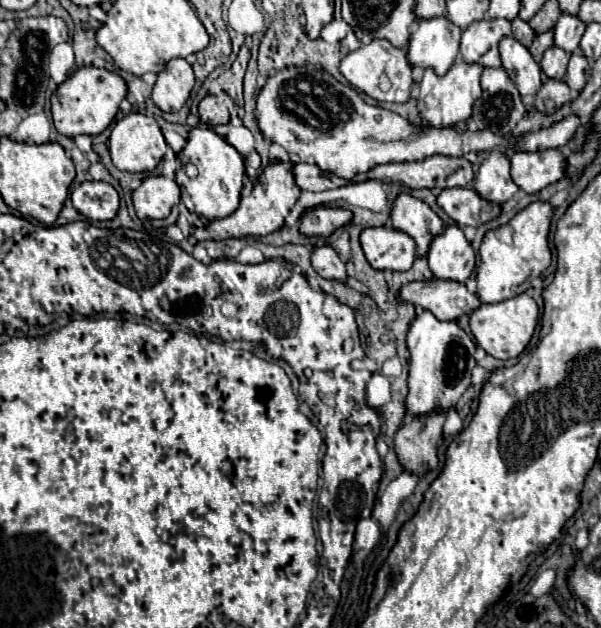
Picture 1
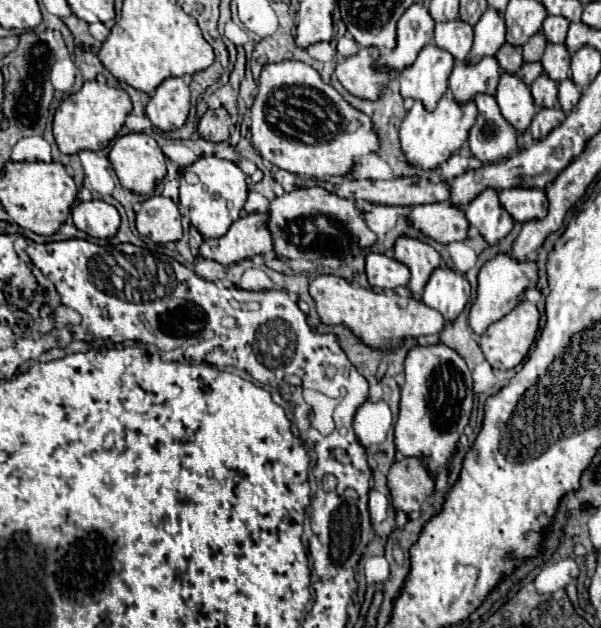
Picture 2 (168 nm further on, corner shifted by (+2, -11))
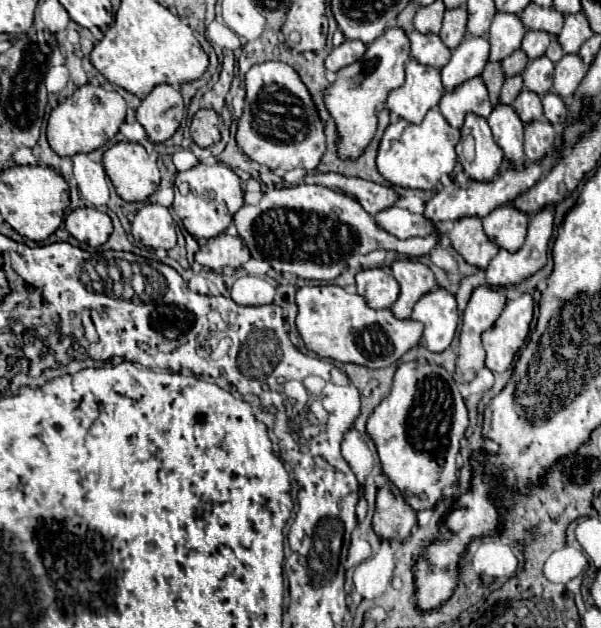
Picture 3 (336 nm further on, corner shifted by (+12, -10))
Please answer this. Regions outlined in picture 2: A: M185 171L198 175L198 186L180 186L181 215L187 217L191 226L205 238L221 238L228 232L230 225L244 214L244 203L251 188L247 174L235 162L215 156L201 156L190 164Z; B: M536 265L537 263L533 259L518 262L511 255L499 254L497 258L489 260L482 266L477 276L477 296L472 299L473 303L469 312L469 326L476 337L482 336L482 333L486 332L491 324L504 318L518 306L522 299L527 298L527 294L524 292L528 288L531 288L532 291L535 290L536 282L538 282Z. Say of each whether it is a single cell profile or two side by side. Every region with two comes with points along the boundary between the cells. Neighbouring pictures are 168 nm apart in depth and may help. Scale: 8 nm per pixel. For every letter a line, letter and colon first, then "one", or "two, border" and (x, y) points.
A: one
B: one

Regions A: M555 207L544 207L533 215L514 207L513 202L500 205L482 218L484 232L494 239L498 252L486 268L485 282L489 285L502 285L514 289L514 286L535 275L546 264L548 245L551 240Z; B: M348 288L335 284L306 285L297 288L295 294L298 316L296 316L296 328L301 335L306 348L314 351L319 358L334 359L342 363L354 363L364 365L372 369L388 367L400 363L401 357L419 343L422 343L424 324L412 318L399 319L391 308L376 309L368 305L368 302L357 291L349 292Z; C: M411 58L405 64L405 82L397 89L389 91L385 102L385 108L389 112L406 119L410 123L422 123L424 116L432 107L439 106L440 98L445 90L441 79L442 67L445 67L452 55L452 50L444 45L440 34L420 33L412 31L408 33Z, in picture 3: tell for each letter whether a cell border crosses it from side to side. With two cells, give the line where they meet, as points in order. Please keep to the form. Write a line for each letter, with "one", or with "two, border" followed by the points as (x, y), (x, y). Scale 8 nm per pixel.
A: two, border (531, 215), (521, 245), (515, 251), (499, 248)
B: one
C: two, border (411, 58), (424, 64), (435, 66), (440, 70)

